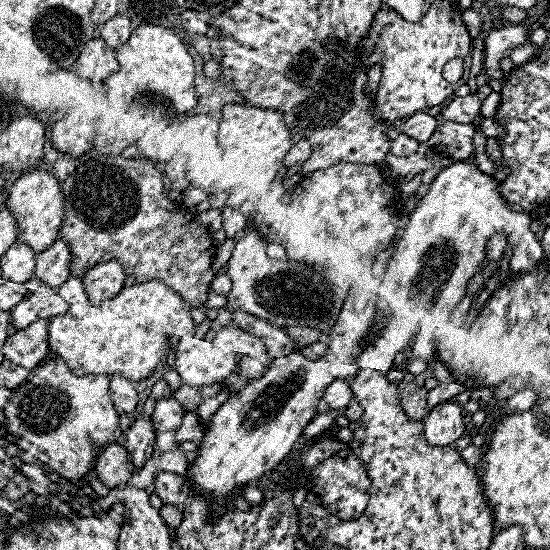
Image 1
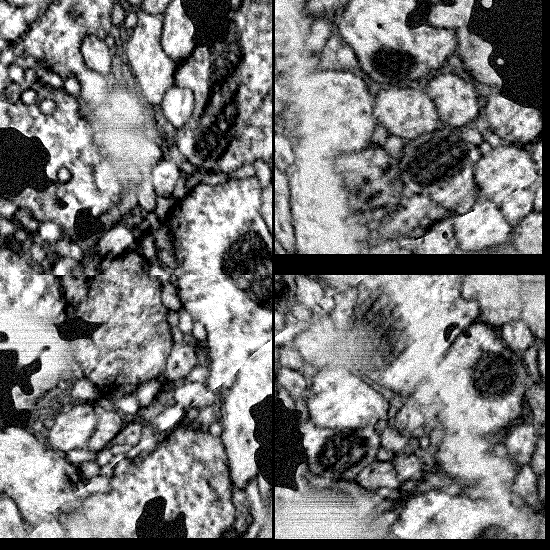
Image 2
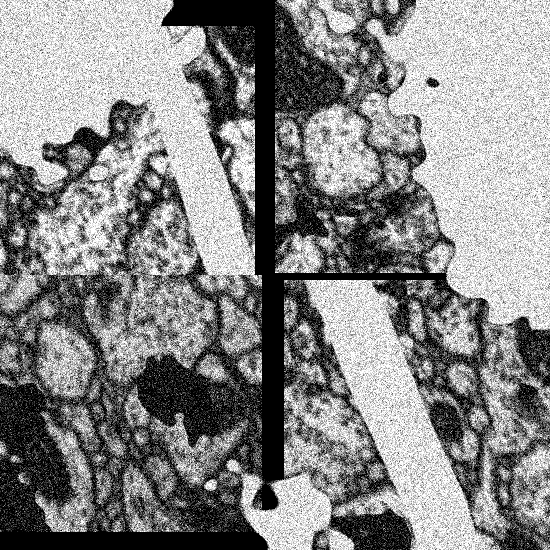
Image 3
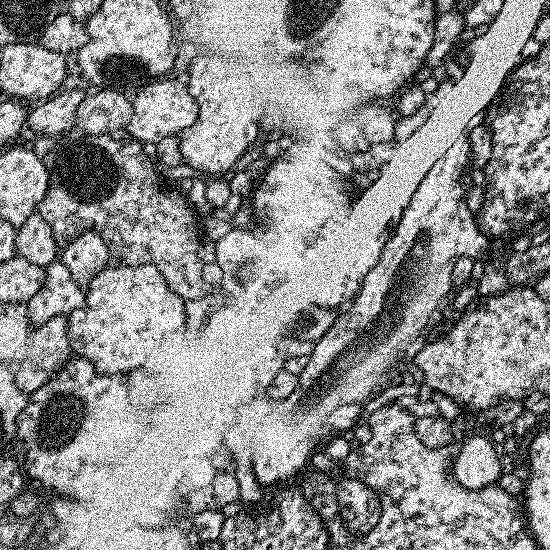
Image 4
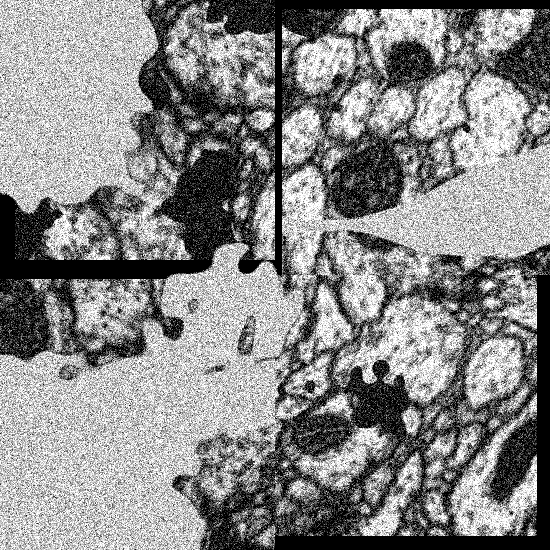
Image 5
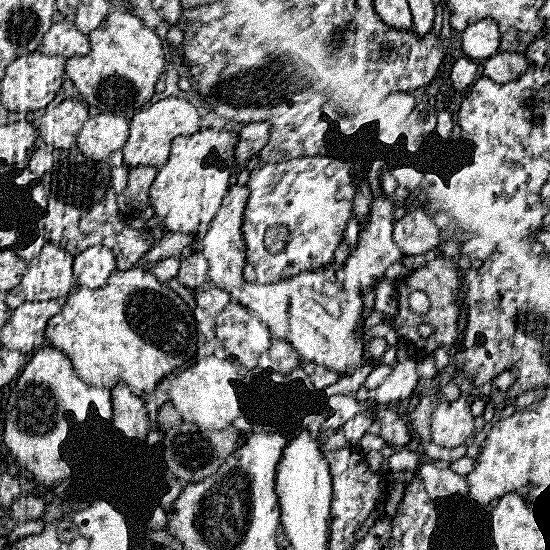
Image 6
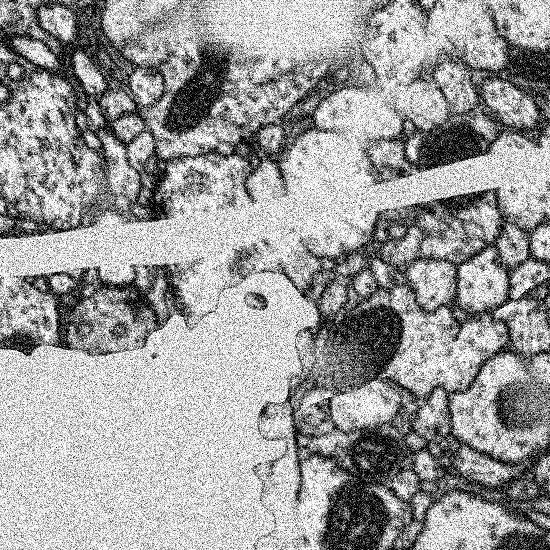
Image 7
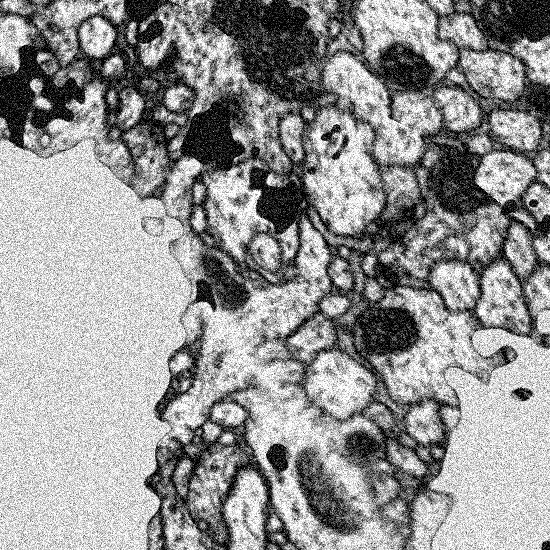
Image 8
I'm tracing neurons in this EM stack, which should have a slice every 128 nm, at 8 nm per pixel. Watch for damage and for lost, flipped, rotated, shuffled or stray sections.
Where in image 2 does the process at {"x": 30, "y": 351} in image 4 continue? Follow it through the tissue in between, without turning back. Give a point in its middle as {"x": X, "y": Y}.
{"x": 496, "y": 286}

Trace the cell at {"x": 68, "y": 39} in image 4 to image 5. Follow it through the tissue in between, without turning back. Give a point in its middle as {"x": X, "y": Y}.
{"x": 360, "y": 15}

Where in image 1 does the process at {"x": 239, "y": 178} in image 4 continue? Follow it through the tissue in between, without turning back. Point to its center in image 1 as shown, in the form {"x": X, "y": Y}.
{"x": 236, "y": 200}

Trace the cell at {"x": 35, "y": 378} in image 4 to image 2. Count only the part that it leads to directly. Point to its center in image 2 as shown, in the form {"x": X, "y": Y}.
{"x": 516, "y": 334}

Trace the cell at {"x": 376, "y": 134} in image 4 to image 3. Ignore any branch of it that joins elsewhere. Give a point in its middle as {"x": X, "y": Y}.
{"x": 463, "y": 379}

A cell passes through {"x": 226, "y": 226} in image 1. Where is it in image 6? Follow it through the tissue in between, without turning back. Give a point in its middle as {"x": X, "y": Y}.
{"x": 193, "y": 270}

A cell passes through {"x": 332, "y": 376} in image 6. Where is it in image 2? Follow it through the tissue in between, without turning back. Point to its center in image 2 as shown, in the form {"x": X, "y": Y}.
{"x": 182, "y": 360}

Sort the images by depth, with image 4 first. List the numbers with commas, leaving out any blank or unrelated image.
4, 1, 5, 3, 8, 6, 7, 2

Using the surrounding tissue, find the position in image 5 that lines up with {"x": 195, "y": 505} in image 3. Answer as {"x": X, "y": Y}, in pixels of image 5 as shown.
{"x": 330, "y": 504}

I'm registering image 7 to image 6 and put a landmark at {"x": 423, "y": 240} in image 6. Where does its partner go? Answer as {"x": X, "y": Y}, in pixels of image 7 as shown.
{"x": 111, "y": 278}

